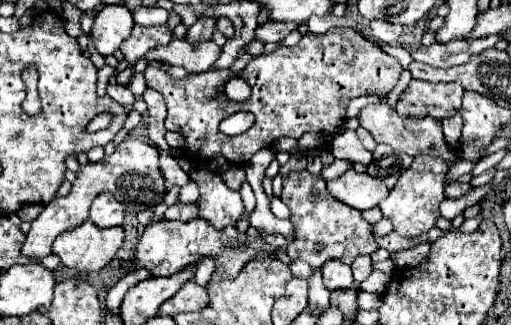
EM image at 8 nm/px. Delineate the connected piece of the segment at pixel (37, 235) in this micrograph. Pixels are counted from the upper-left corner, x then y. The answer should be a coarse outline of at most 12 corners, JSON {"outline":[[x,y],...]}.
{"outline":[[124,139],[84,163],[66,197],[52,199],[22,253],[50,255],[54,239],[82,225],[98,193],[132,211],[162,203],[154,145]]}

